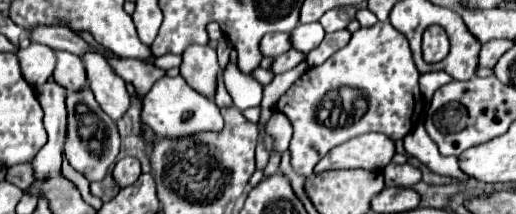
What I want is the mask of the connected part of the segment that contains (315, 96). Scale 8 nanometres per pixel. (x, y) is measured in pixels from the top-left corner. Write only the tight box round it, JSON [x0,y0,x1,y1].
[276,21,424,177]

